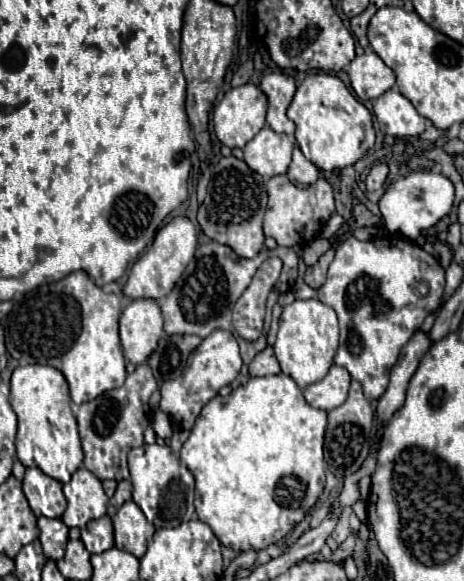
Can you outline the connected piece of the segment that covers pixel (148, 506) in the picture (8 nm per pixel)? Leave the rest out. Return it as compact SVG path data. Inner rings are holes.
M143 444L131 450L127 460L129 460L130 481L133 484L133 500L155 528L175 528L181 522L187 522L193 518L195 480L193 480L193 474L181 464L179 456L173 454L169 446Z

